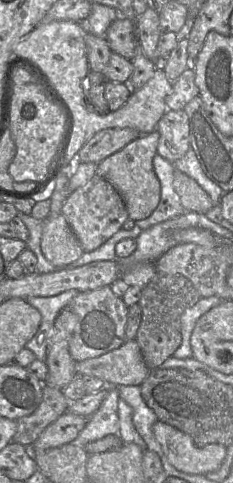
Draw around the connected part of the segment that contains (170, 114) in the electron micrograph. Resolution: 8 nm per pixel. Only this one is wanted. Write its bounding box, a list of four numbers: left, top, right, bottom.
[157,110,191,163]

